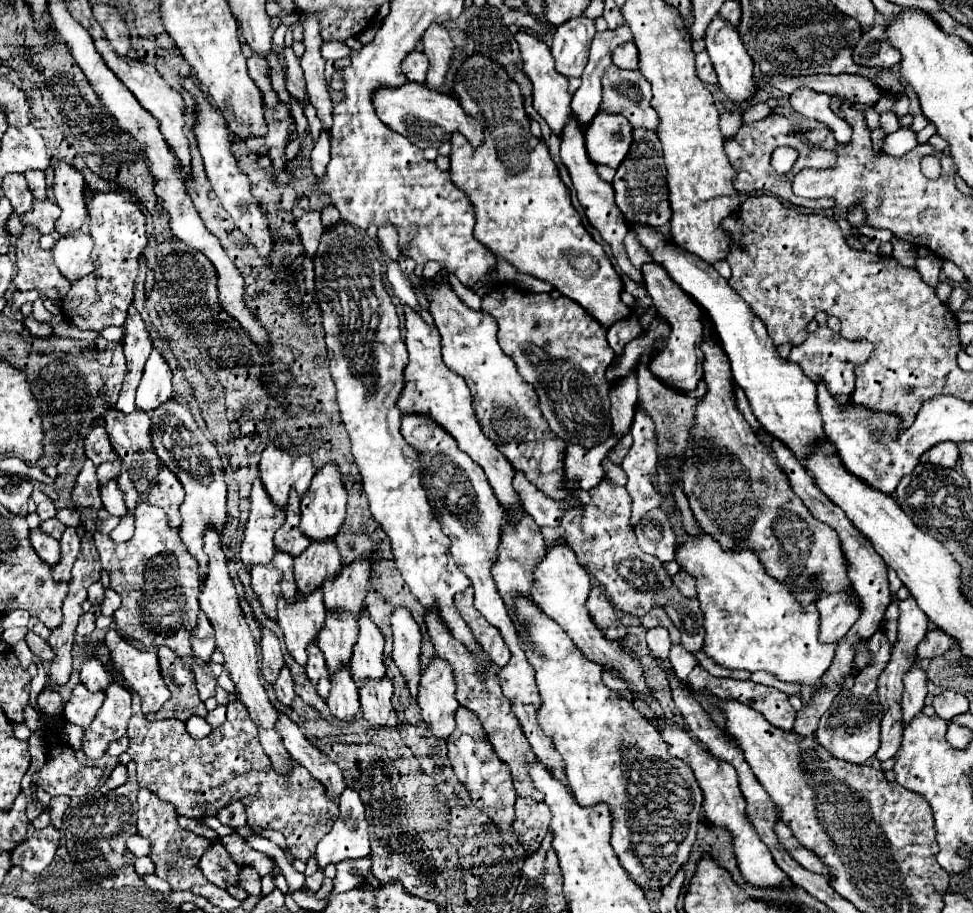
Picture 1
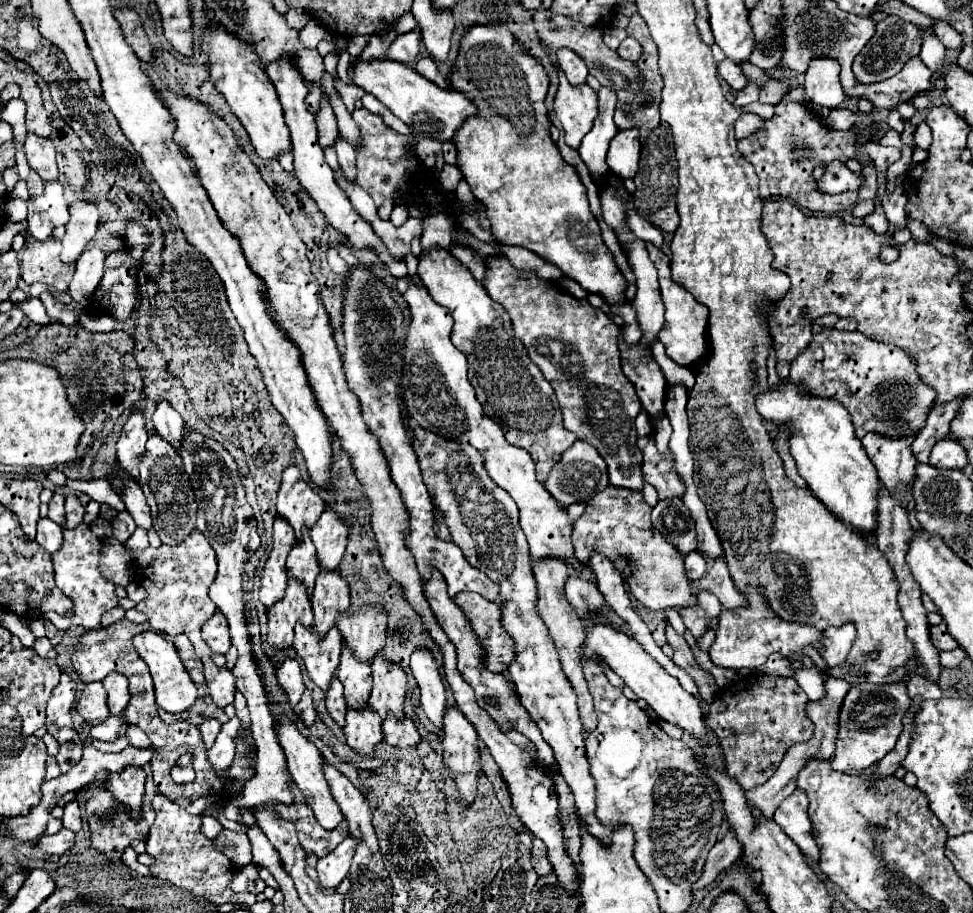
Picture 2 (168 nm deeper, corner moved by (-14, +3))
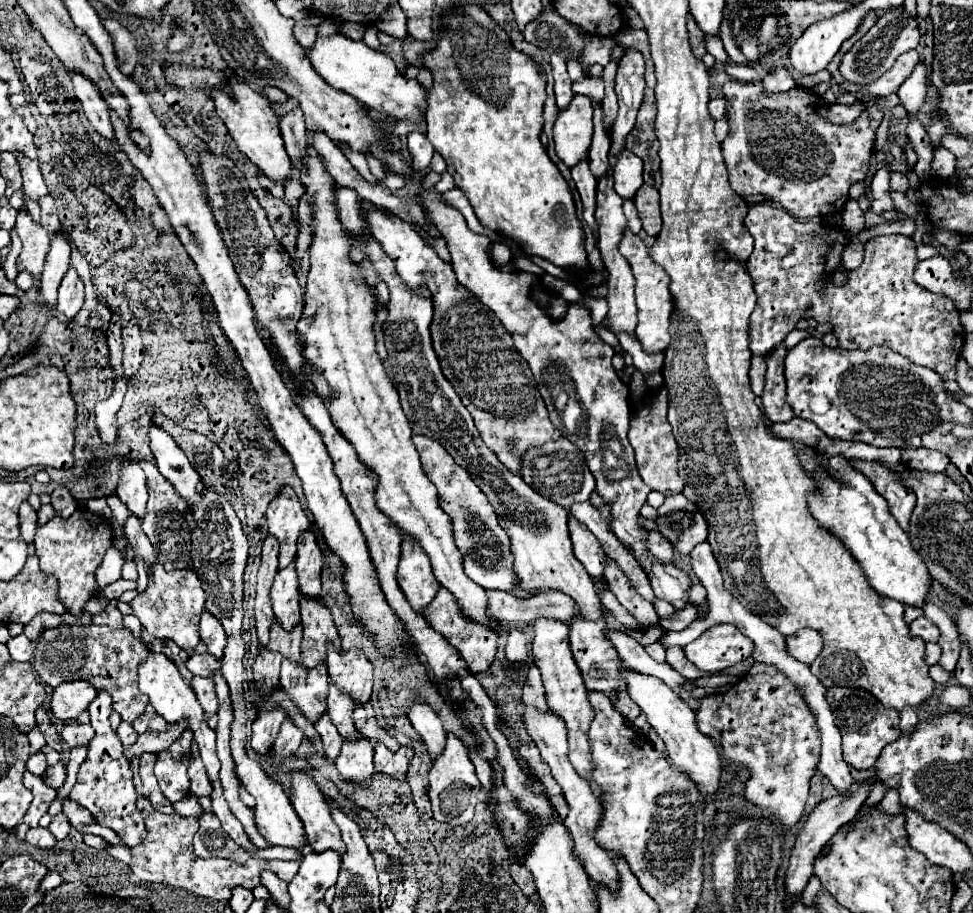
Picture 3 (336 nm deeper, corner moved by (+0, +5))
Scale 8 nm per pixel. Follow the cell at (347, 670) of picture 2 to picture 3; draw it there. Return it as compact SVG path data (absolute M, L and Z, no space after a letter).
M330 684L330 692L328 692L328 714L330 720L336 724L338 732L342 734L344 740L356 738L358 730L354 726L352 720L352 712L354 712L354 700L348 694L342 694L342 690L338 690L334 684Z

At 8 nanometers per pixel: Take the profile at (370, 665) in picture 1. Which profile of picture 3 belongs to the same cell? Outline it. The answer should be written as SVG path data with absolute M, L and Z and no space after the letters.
M370 700L362 702L362 704L356 704L354 722L356 722L356 728L362 736L366 736L374 742L384 742L392 752L400 748L398 740L384 726L378 724L378 718L376 718L376 712L374 712L374 706L372 706Z

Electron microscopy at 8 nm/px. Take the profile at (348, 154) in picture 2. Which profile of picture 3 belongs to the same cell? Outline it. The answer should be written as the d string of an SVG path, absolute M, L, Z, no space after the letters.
M334 184L334 196L336 196L336 206L338 206L340 222L344 224L344 228L346 228L350 234L360 236L364 230L362 230L360 204L358 204L358 194L356 194L356 190L350 190L350 188L346 188L346 186Z

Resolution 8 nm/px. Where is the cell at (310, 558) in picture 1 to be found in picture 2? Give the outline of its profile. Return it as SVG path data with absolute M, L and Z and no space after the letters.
M320 572L310 602L314 610L314 628L318 638L324 640L336 616L346 614L350 608L348 582L338 572Z

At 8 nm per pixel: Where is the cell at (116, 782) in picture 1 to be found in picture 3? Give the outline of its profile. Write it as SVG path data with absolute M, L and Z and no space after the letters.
M98 692L96 700L88 708L90 724L96 730L96 736L90 742L88 758L82 762L82 766L78 770L78 780L70 792L70 800L78 802L86 810L90 810L98 824L112 828L126 842L126 846L132 848L132 846L138 846L146 838L146 826L144 826L142 814L136 808L138 794L132 784L130 762L124 758L122 742L118 742L118 736L110 728L110 722L108 722L110 712L112 712L110 694Z

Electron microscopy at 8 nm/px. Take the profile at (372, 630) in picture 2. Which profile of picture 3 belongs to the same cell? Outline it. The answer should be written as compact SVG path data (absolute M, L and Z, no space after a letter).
M360 648L330 650L326 652L326 666L332 682L356 702L366 702L372 694L372 662Z

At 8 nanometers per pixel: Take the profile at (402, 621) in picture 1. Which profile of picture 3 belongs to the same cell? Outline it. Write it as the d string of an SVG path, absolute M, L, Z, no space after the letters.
M416 698L412 704L410 704L410 710L408 710L408 718L412 722L412 726L416 728L416 732L420 734L422 742L426 744L428 752L432 758L436 758L442 748L444 748L444 742L446 742L446 730L442 726L442 720L438 718L438 714L434 712L434 708Z

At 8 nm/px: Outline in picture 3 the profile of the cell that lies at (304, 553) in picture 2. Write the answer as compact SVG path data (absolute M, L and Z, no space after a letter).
M294 562L276 572L272 586L272 604L274 604L274 616L282 624L282 628L292 630L300 622L300 608L298 608L300 590Z

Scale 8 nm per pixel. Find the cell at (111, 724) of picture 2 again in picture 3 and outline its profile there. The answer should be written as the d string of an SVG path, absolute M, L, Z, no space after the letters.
M68 724L62 730L62 738L68 744L68 748L78 744L88 744L94 736L94 728L90 724Z

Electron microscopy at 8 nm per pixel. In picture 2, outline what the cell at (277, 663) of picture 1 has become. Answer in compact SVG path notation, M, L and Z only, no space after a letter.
M284 660L278 670L276 670L276 676L278 676L278 684L280 688L286 692L288 696L288 704L290 706L296 706L304 694L304 682L302 682L302 672L300 672L300 666L296 660Z

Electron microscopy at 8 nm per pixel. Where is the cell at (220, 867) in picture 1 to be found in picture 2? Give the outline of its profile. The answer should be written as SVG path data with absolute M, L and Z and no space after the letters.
M254 864L244 866L244 868L236 868L234 878L230 882L230 888L234 892L250 892L250 894L260 894L264 892L266 884L260 880L258 876L258 868Z

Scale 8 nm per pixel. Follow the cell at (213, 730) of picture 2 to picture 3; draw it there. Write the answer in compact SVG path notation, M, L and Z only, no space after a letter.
M188 728L182 732L182 736L170 748L166 748L158 754L154 774L158 778L162 794L170 802L178 802L190 792L190 782L188 782L186 770L190 766L192 740L194 740L194 732Z

